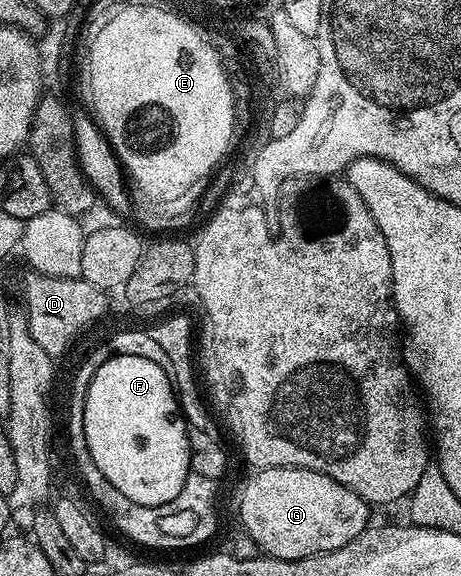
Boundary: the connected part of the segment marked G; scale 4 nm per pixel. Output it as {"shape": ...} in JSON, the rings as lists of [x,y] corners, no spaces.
{"shape":[[[279,467],[278,469],[259,469],[245,485],[241,493],[241,525],[257,544],[258,550],[266,557],[275,559],[307,559],[351,543],[364,529],[370,528],[369,512],[371,506],[355,491],[343,487],[335,479],[310,469]]]}

